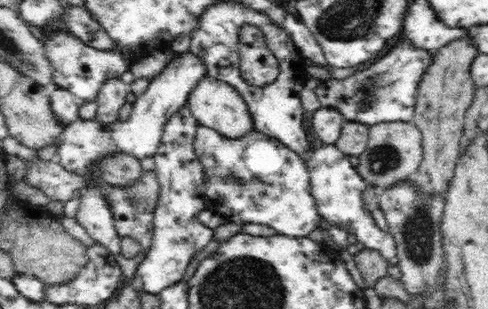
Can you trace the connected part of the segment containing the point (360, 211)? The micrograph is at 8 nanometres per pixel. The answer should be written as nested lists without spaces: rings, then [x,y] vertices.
[[[335,144],[320,147],[313,152],[307,167],[310,176],[309,189],[318,217],[324,219],[328,225],[346,229],[346,233],[354,235],[357,241],[364,243],[366,248],[381,251],[382,255],[395,265],[397,262],[394,236],[380,229],[372,214],[364,209],[362,195],[369,183],[364,176],[360,175],[358,167],[354,167],[350,157],[336,148]]]

